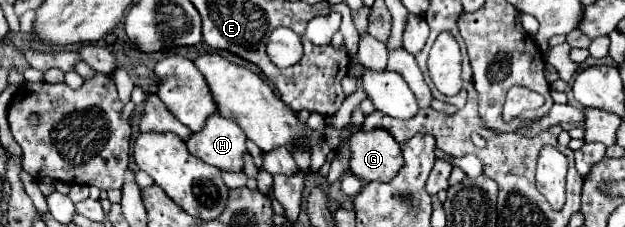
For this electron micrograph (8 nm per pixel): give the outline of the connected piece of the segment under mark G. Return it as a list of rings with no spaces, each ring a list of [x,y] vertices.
[[[359,130],[349,140],[349,170],[365,182],[387,182],[403,166],[403,154],[387,130]]]

